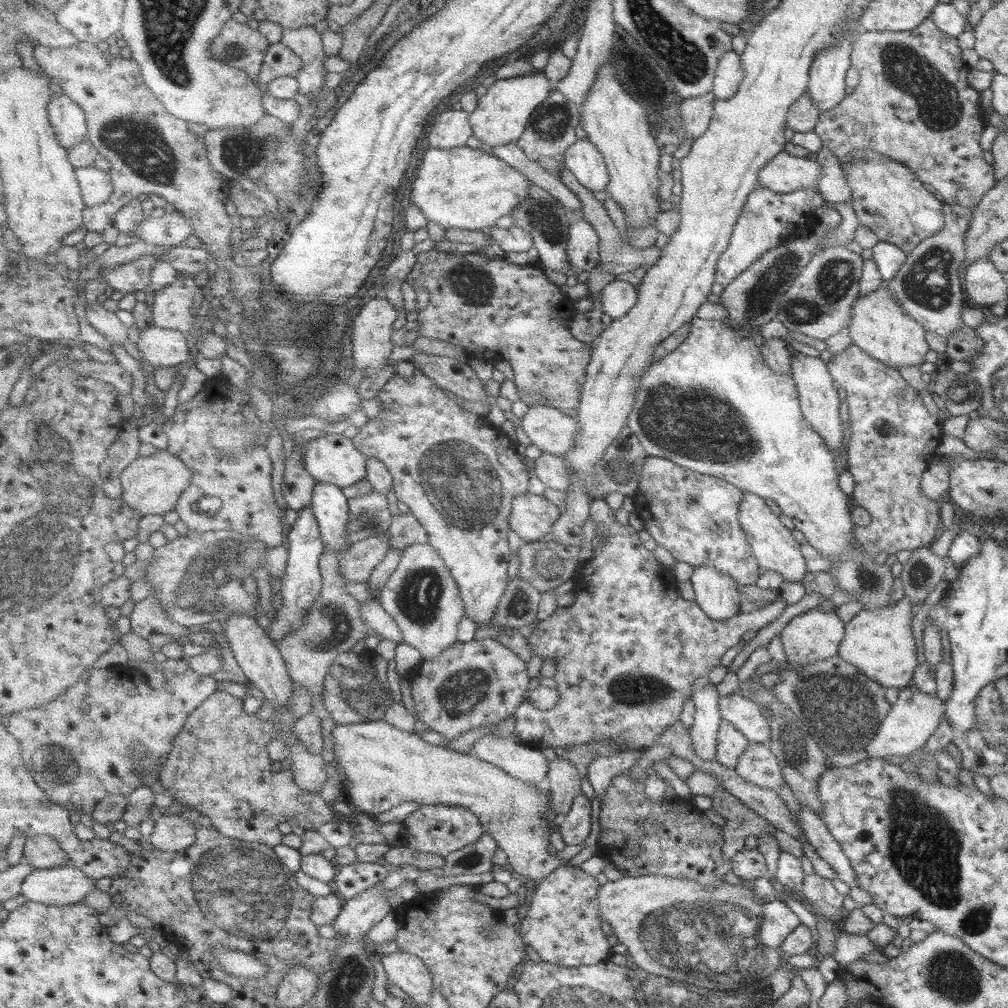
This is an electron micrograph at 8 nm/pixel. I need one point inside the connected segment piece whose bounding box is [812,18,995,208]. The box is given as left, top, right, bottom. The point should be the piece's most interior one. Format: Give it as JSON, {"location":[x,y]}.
{"location":[912,104]}

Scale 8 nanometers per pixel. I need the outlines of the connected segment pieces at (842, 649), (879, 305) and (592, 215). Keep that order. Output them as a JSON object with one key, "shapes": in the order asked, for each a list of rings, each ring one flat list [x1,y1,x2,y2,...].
{"shapes":[[[903,596,892,607,883,607,882,609,861,609,850,621,844,624,844,635,839,642,838,655,852,664,862,672,869,680,874,680,885,689,898,688,903,689,910,685,912,672,916,667,915,649,913,637,911,635,910,615,911,602,907,597]],[[885,287,876,288,853,301,845,331,853,345,885,367,919,366,928,351,924,328,906,313]],[[563,163,560,179,582,200,583,203,583,218,587,219,597,231,600,238,600,262,603,263,602,270,609,274,625,274,625,272,633,272,639,267,645,266,649,270,657,261,663,258,663,250,659,250,654,245,650,248,642,249,631,246,628,240,626,241,619,229,615,226,613,220,609,216,607,209,604,207,604,202,597,200,595,194,590,188,585,188,580,183,580,180,571,172,571,169]]]}

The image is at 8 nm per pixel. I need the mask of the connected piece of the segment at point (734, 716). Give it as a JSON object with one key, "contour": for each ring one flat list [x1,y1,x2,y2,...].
{"contour":[[737,691,718,698,720,718,735,726,744,734,748,743,763,743,771,736,770,724,764,716,764,708]]}

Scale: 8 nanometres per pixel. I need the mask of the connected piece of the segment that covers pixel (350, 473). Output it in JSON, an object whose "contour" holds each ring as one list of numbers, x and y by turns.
{"contour":[[327,433,322,437,313,439,303,446,303,462,307,472,315,478,319,484,335,484,339,488,347,488,357,485,357,482,367,478,367,460,363,452,356,448,352,438,343,436,342,433]]}

